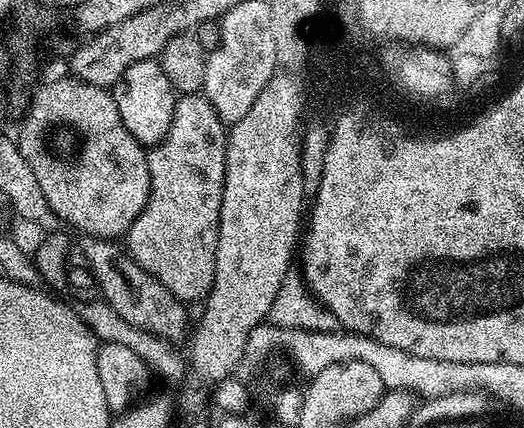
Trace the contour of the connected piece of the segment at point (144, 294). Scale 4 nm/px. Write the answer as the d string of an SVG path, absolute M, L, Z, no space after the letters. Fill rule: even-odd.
M84 236L82 242L84 242L82 260L92 273L98 288L100 284L99 295L110 306L114 306L114 310L118 310L118 314L122 314L122 318L126 318L130 326L150 330L150 334L158 334L173 342L180 342L184 331L186 336L190 328L188 312L184 309L187 307L177 300L174 294L170 294L166 286L158 282L158 278L142 270L142 266L138 266L138 262L134 262L121 245L120 248L116 245L119 243L115 239L101 240L98 236Z

